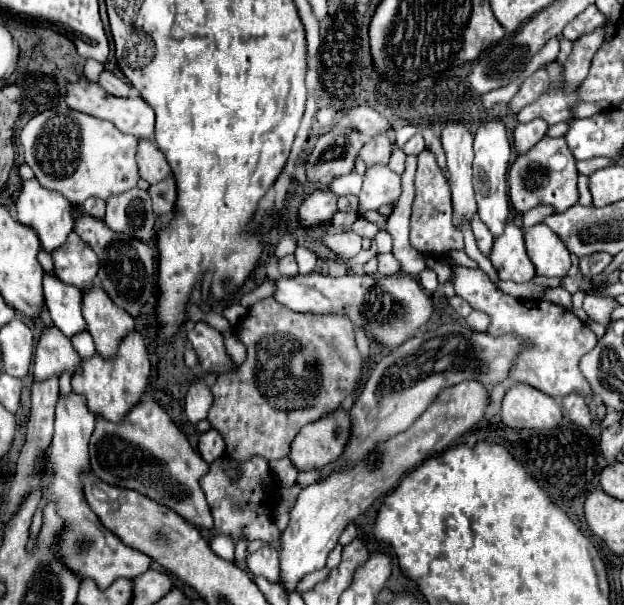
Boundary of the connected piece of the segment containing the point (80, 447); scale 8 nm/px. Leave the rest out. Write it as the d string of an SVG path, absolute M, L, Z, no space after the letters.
M70 391L68 395L60 393L58 407L56 407L56 421L54 421L54 437L52 437L52 447L48 453L48 471L54 471L54 479L50 483L50 489L44 493L38 513L34 515L34 521L30 527L30 539L34 539L40 531L42 507L48 501L56 501L58 515L66 521L66 529L60 541L60 553L62 553L64 563L74 573L78 573L82 579L92 577L100 589L106 589L110 587L110 583L114 583L114 579L120 579L120 577L136 579L138 575L146 573L152 565L152 559L140 553L138 549L124 545L112 531L108 531L84 499L80 473L90 469L88 441L90 441L92 431L94 431L94 415L86 411L86 405L82 403L82 395L74 391Z

